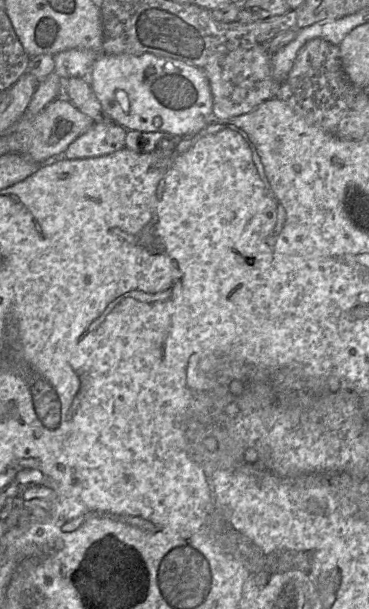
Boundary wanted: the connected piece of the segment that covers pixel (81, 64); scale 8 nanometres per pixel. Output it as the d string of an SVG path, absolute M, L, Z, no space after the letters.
M69 49L53 55L54 72L63 80L72 77L87 78L101 52L88 49Z

